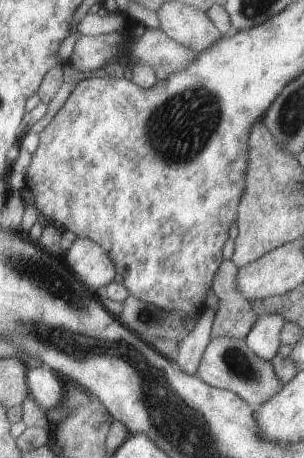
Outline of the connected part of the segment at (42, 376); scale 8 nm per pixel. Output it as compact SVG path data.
M43 365L28 369L26 376L29 396L37 401L37 405L44 412L61 406L65 389L63 389L64 379L60 375Z

